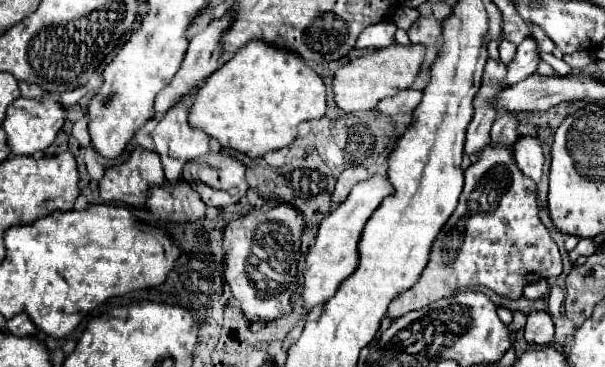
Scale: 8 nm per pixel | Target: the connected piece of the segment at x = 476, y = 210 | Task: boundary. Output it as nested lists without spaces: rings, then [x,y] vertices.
[[[487,146],[479,160],[465,170],[465,186],[459,196],[459,204],[455,212],[449,216],[447,224],[441,228],[439,236],[435,238],[429,254],[429,262],[423,268],[419,280],[413,284],[411,290],[397,296],[387,310],[387,318],[397,320],[411,310],[419,310],[435,300],[451,298],[459,288],[467,286],[485,286],[491,288],[495,294],[517,300],[523,294],[523,288],[531,280],[539,278],[557,278],[561,274],[561,254],[557,244],[549,236],[547,228],[539,220],[539,210],[535,202],[535,182],[527,178],[515,164],[511,146]]]

